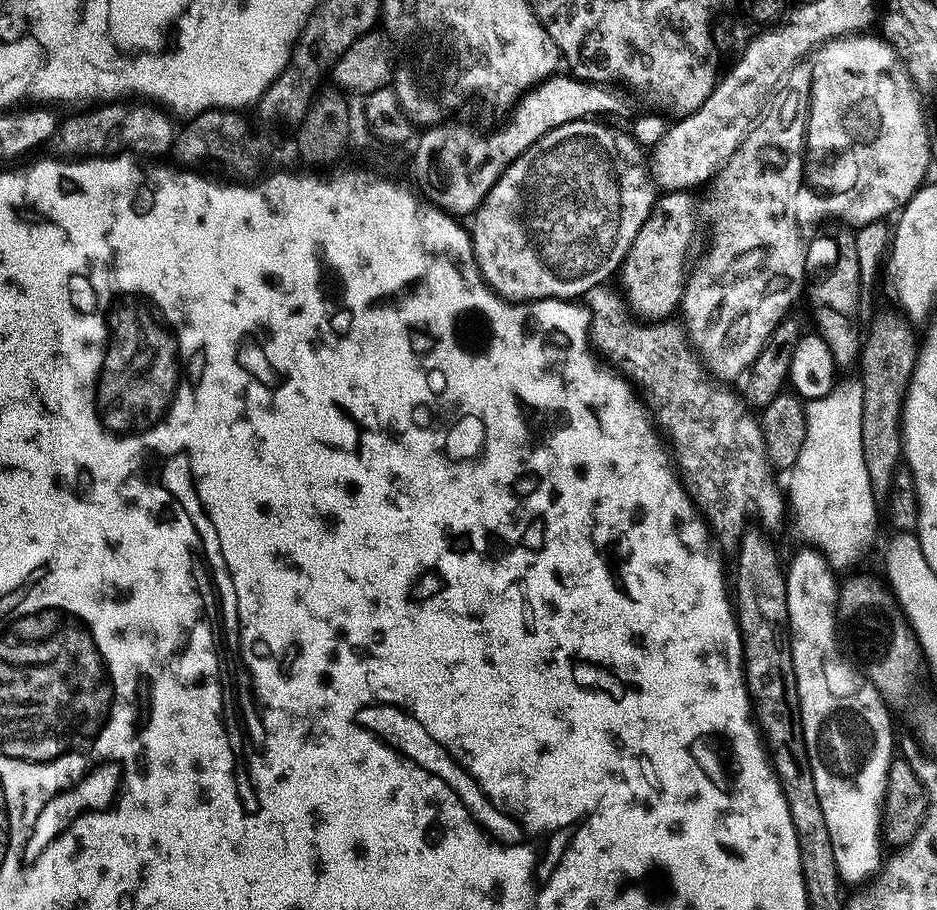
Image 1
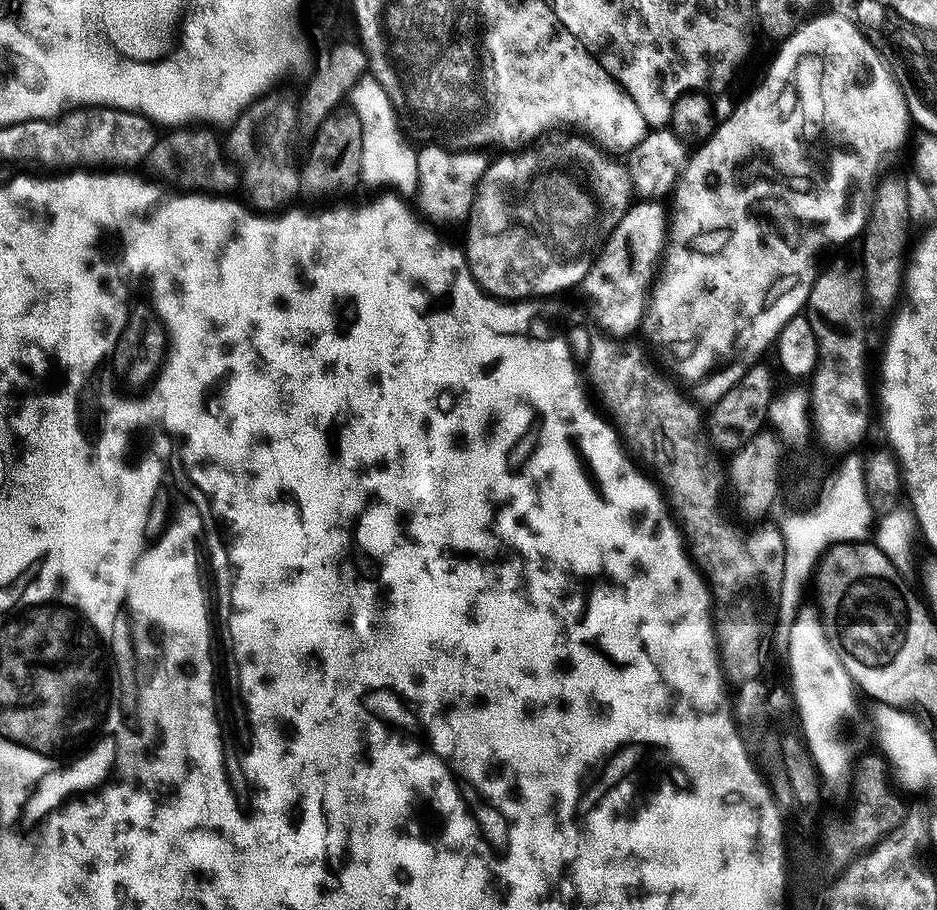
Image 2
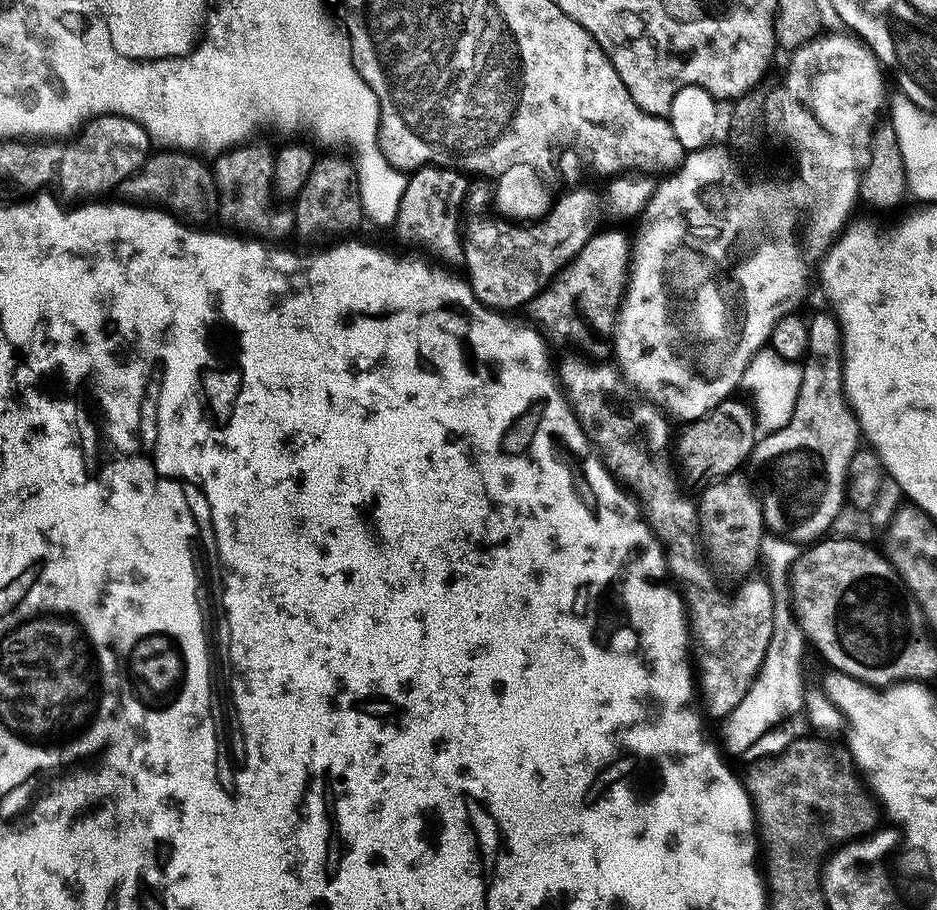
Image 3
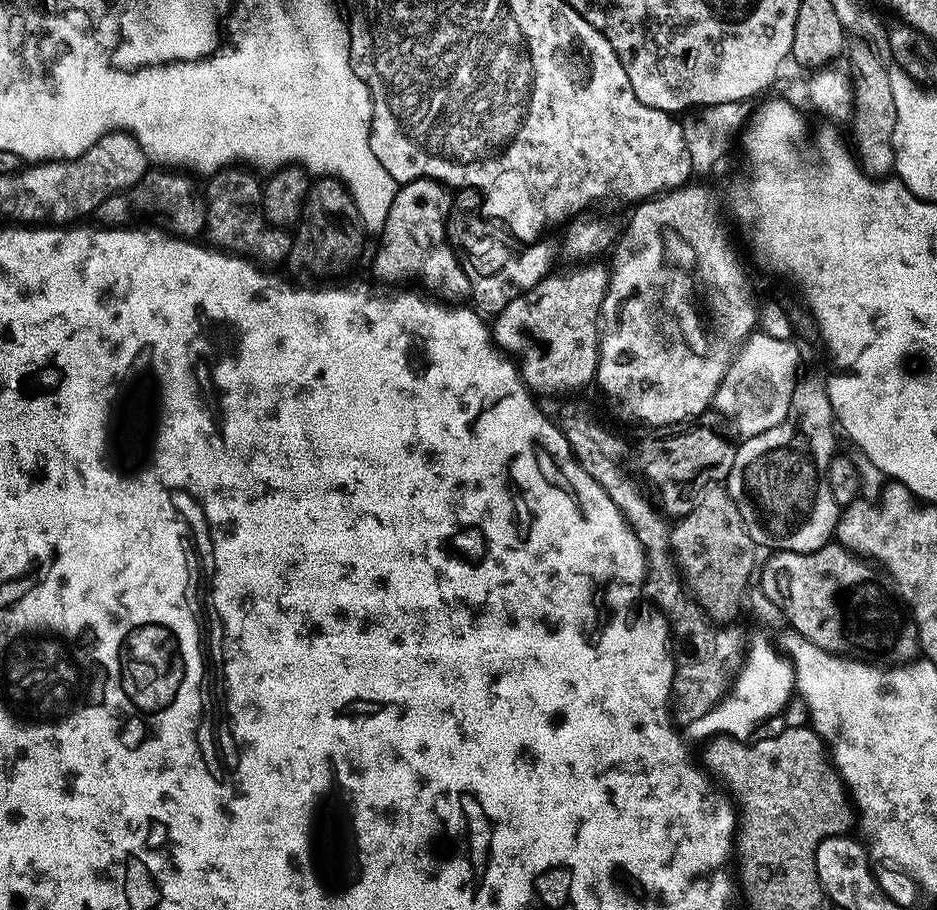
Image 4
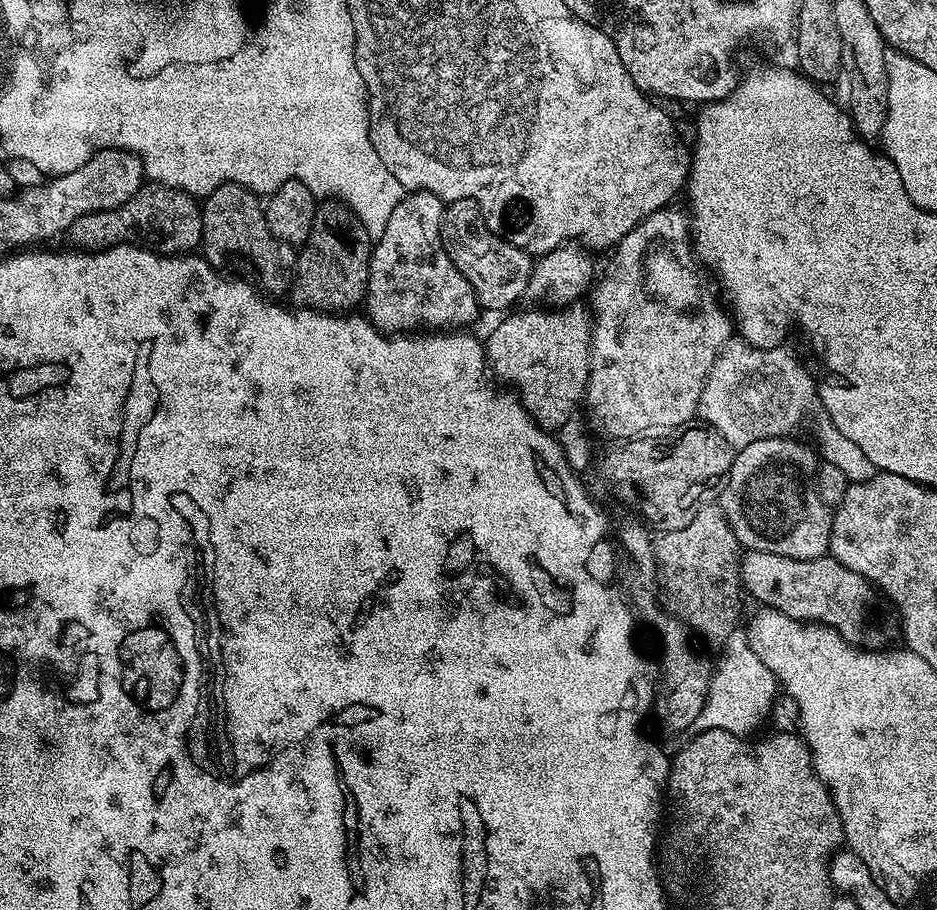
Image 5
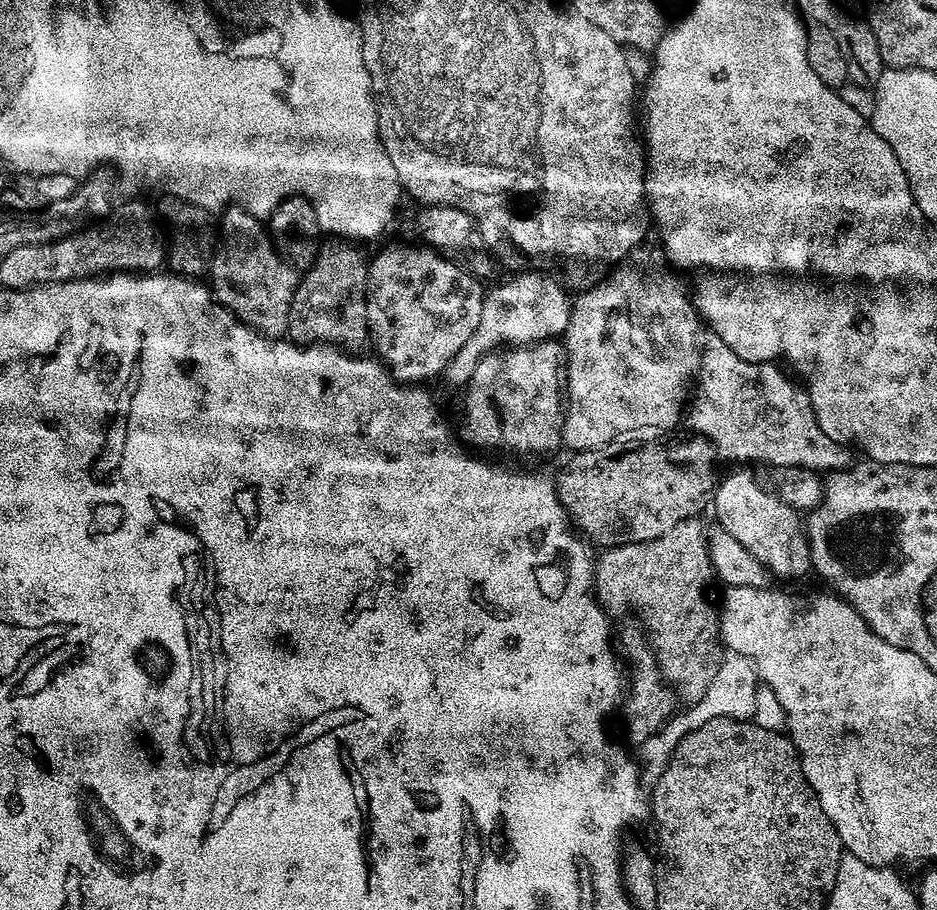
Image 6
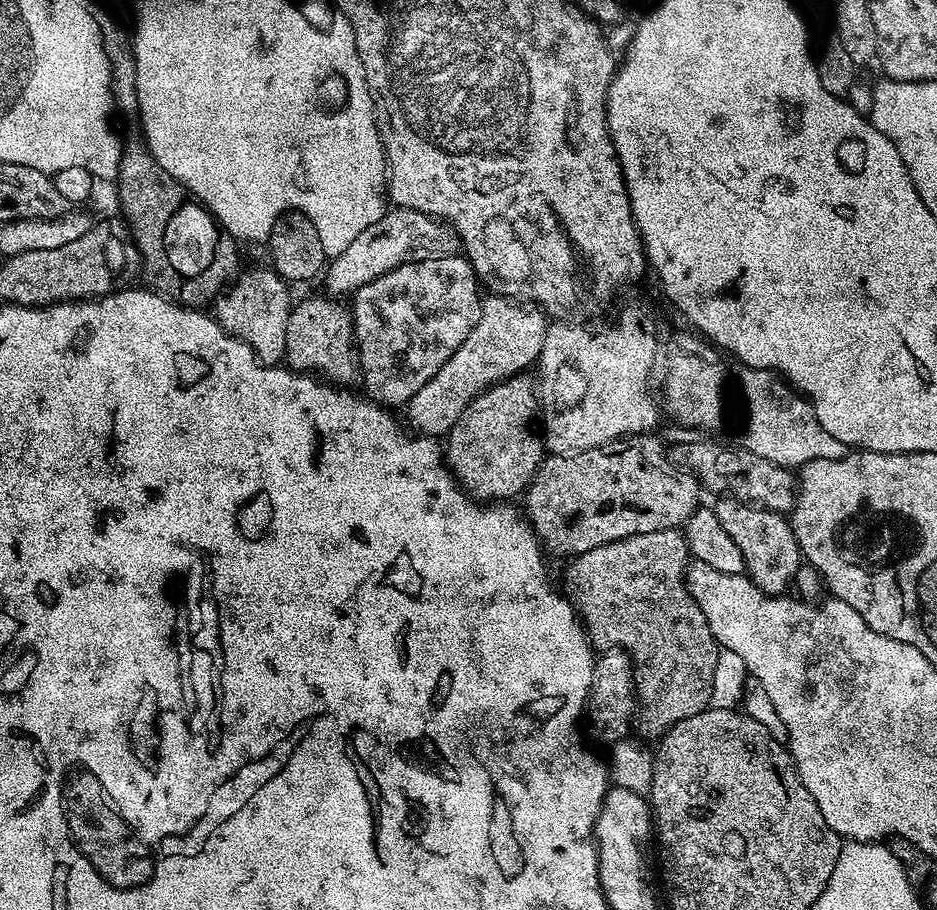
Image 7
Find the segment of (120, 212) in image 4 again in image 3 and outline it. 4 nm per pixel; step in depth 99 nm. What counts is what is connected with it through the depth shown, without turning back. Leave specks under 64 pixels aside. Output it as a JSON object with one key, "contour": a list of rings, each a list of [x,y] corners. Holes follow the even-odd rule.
{"contour":[[[153,151],[148,161],[136,173],[120,183],[118,192],[119,195],[124,195],[121,197],[125,201],[143,202],[194,222],[204,222],[200,220],[207,216],[215,217],[220,211],[220,190],[209,161],[191,152]]]}

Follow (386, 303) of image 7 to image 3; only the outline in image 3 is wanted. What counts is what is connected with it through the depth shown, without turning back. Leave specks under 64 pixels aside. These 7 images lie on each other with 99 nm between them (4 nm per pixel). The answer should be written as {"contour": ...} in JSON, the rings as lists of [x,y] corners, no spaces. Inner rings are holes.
{"contour":[[[432,164],[417,168],[408,176],[408,186],[398,206],[394,231],[402,239],[425,248],[429,257],[445,265],[463,265],[464,240],[462,224],[460,228],[460,211],[466,208],[466,201],[470,196],[468,180],[469,177],[465,173],[457,172],[455,168],[435,168]]]}

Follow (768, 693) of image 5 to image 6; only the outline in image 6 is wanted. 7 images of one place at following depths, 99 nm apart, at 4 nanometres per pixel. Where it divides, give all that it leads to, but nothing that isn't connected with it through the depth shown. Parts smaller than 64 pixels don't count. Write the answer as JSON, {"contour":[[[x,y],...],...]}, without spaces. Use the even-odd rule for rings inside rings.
{"contour":[[[737,652],[725,654],[722,658],[722,666],[718,666],[718,675],[714,677],[714,682],[710,682],[710,690],[706,690],[706,694],[702,694],[700,701],[685,707],[684,713],[681,711],[679,714],[673,715],[660,731],[639,741],[640,756],[638,755],[638,760],[642,765],[643,783],[648,786],[655,784],[656,779],[662,774],[662,770],[666,770],[666,762],[670,762],[678,742],[690,730],[698,730],[698,726],[704,726],[706,722],[722,716],[733,716],[735,720],[751,721],[756,715],[754,700],[759,689],[756,668],[750,662],[750,658]]]}

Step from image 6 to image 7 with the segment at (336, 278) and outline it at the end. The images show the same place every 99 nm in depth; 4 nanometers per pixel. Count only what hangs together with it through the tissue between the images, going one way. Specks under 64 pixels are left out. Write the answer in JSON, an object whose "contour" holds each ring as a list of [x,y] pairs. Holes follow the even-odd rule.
{"contour":[[[331,295],[308,296],[304,301],[293,303],[286,322],[287,367],[337,386],[352,386],[361,379],[360,356],[356,353],[356,335],[352,329],[352,310],[343,299]]]}

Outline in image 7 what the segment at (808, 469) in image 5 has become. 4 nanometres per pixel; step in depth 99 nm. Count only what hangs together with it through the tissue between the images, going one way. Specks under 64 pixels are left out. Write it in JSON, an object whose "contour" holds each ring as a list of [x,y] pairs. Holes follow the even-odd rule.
{"contour":[[[720,498],[714,507],[718,522],[726,529],[726,534],[734,538],[734,546],[742,550],[744,572],[763,592],[779,596],[789,591],[796,571],[802,566],[800,547],[792,533],[791,523],[779,512],[767,512],[764,508],[755,508],[753,504],[744,504],[735,498]]]}

